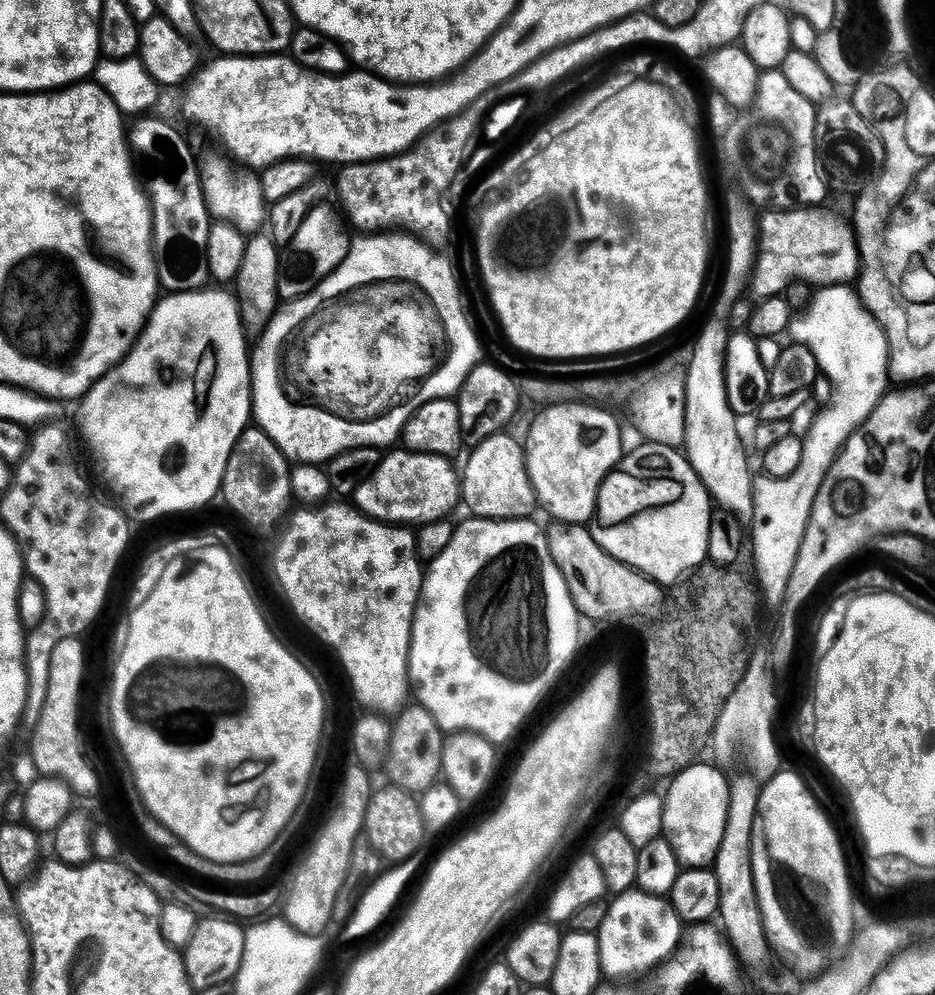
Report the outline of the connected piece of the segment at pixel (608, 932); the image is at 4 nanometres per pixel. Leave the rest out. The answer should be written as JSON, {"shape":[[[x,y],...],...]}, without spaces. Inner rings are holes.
{"shape":[[[639,890],[621,892],[609,903],[608,913],[598,933],[603,975],[636,976],[651,968],[659,969],[681,947],[685,936],[684,921],[665,897]]]}

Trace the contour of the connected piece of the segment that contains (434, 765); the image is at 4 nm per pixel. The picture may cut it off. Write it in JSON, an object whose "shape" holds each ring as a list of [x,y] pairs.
{"shape":[[[419,706],[410,707],[405,707],[392,724],[386,769],[388,768],[388,776],[392,779],[389,781],[395,787],[404,788],[413,794],[423,794],[428,789],[435,788],[441,779],[446,733],[426,709]]]}

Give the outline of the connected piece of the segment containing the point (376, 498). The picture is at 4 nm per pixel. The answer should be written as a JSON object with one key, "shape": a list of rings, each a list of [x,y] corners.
{"shape":[[[389,451],[378,470],[356,491],[355,507],[373,520],[397,526],[419,526],[451,517],[462,500],[462,480],[446,456]]]}

